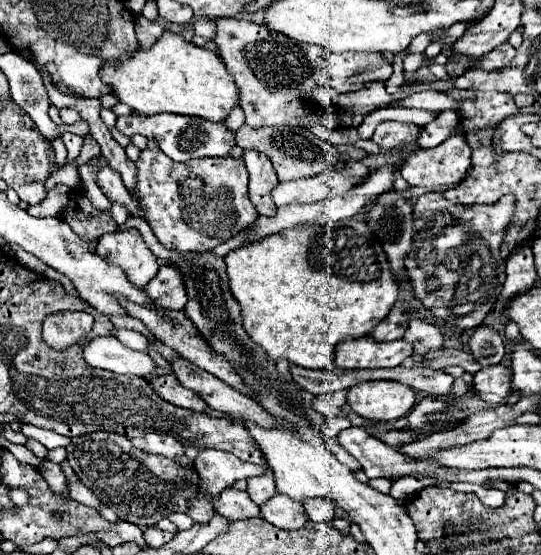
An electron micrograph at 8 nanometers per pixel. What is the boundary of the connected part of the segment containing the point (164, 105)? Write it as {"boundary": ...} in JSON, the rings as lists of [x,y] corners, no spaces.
{"boundary":[[[164,31],[148,49],[138,47],[134,55],[120,55],[120,59],[112,59],[112,63],[104,63],[100,75],[120,103],[142,115],[178,113],[224,121],[230,109],[238,105],[238,87],[222,59],[172,31]]]}

